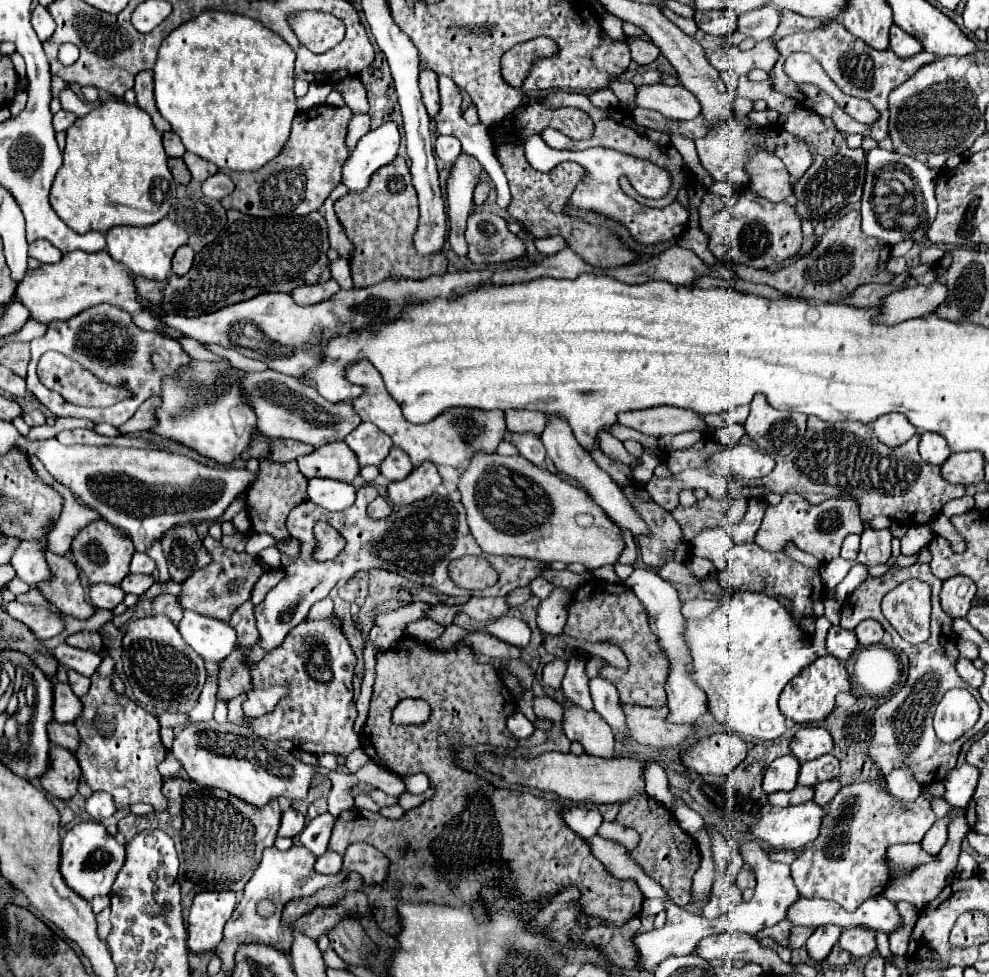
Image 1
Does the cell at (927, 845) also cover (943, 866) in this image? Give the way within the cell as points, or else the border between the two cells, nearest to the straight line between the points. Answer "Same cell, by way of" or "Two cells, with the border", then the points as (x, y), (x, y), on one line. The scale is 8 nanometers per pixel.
Two cells, with the border (936, 856), (941, 852), (941, 848), (945, 846), (945, 842), (947, 842), (947, 824), (951, 822), (951, 818), (961, 816), (961, 814), (965, 815)

